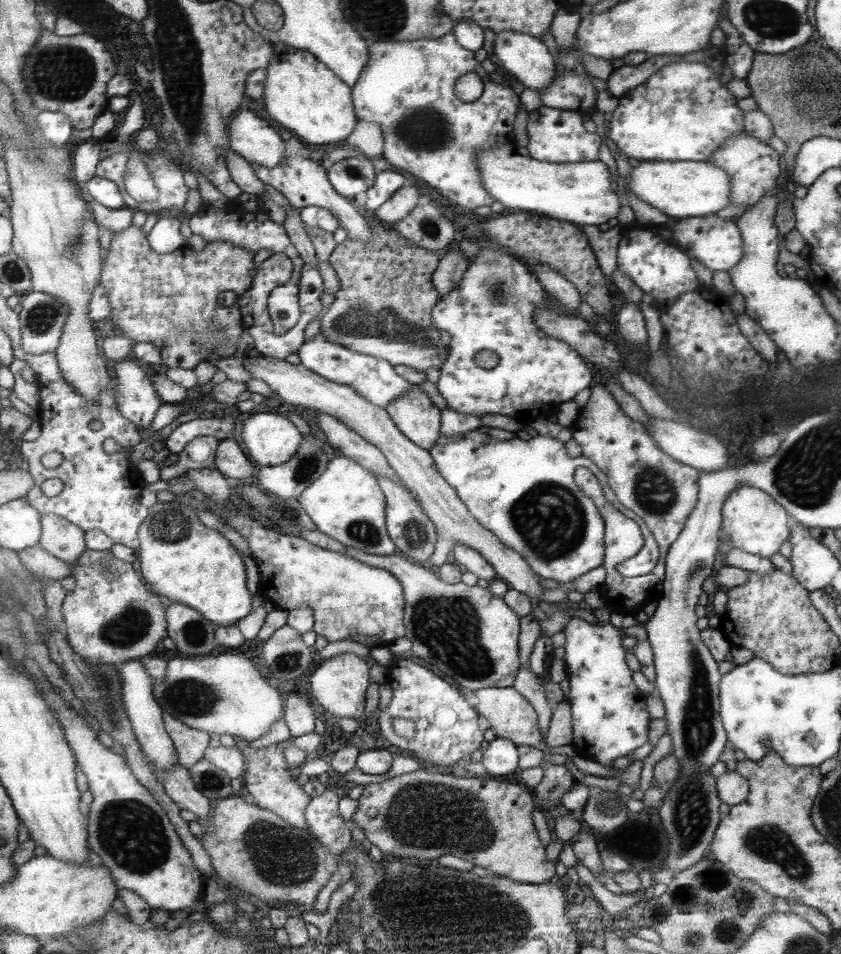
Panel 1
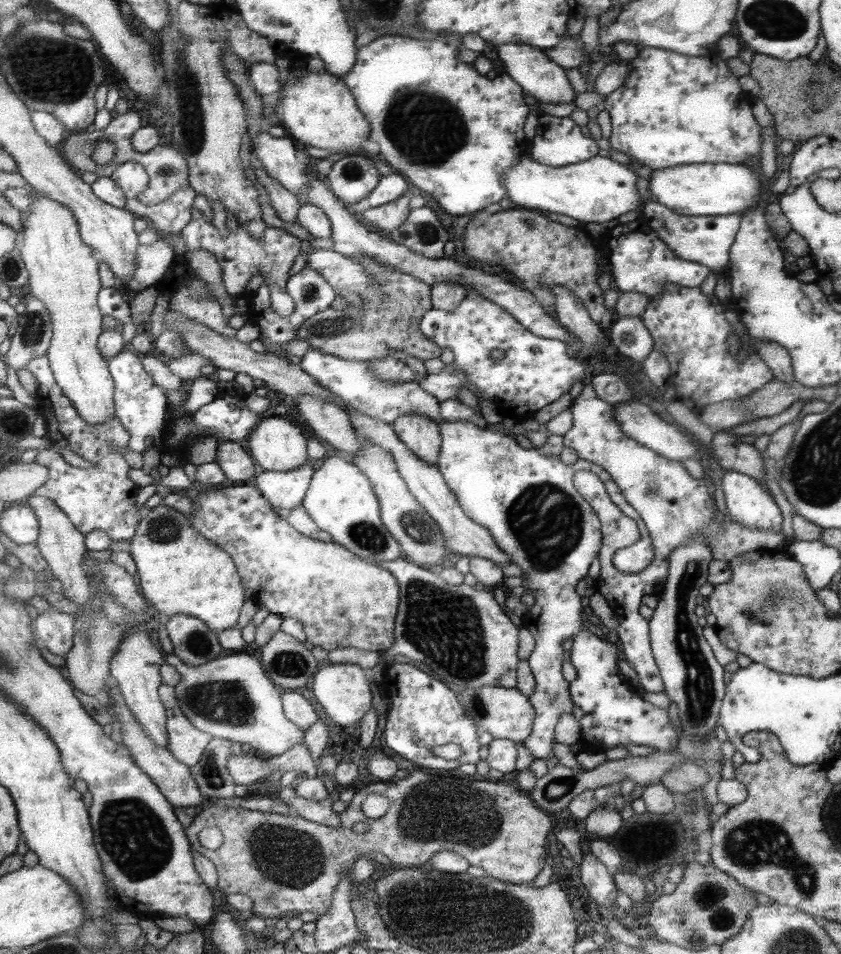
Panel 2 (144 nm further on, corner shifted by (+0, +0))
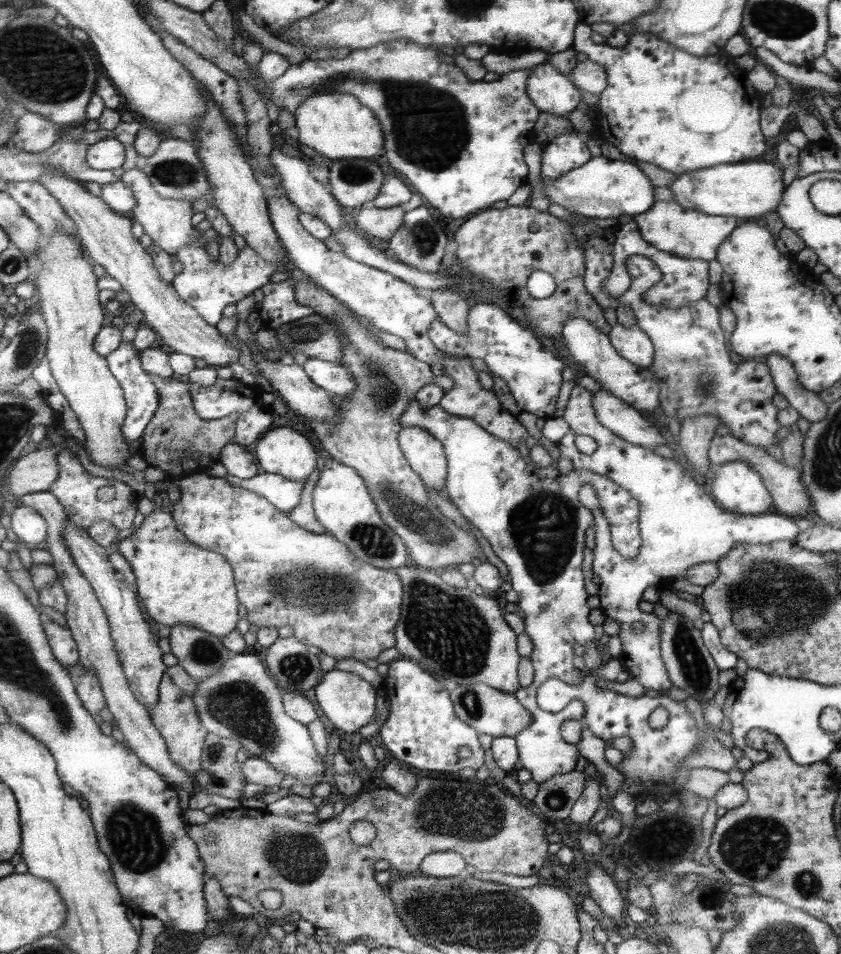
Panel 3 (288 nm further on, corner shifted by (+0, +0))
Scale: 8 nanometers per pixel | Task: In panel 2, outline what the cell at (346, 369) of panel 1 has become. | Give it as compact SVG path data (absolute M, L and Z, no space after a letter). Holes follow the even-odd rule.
M311 348L301 366L313 374L319 384L331 388L337 396L345 398L359 412L367 412L375 418L395 422L399 416L407 412L419 412L431 418L437 418L443 432L443 450L439 458L439 468L449 482L449 488L457 494L465 512L481 526L493 532L497 544L515 560L517 566L525 572L525 588L527 592L535 590L537 604L527 610L525 624L537 638L537 648L531 656L531 668L537 676L537 690L531 696L531 702L537 710L537 728L533 736L525 742L525 748L535 754L535 758L545 758L549 766L559 766L553 758L553 742L557 742L557 726L563 714L573 714L573 694L571 684L563 676L563 658L565 648L563 642L573 638L573 634L587 624L579 620L579 612L583 612L579 598L575 594L575 584L585 576L587 568L593 560L597 560L601 550L601 522L597 512L591 510L591 504L577 494L573 486L573 476L579 470L589 470L599 476L607 490L607 498L631 520L637 522L641 538L635 546L621 548L615 552L613 566L625 574L641 574L655 558L653 542L643 518L635 512L635 508L621 496L619 488L611 480L611 476L589 460L577 460L575 464L561 462L559 456L545 456L539 448L523 448L515 438L493 432L487 428L479 428L469 422L447 422L441 416L441 400L429 394L419 382L393 382L381 378L373 370L373 362L353 362L341 360L333 354L323 354Z

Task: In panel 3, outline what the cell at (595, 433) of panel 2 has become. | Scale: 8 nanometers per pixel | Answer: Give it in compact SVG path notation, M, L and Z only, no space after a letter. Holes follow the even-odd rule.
M573 386L567 410L563 418L571 424L571 432L559 442L563 456L573 460L573 470L591 470L595 474L607 476L615 482L615 486L623 488L631 498L639 502L639 532L641 532L641 550L633 560L623 558L617 550L611 550L611 536L593 534L591 550L593 550L593 566L589 566L589 574L599 576L597 596L599 608L605 616L619 622L619 640L621 640L621 656L617 660L627 668L631 678L643 686L643 690L667 692L671 688L669 672L661 662L661 620L653 614L645 614L637 610L641 594L655 586L661 576L677 576L687 572L687 568L703 564L703 562L719 562L723 556L739 544L775 544L781 540L795 542L799 528L791 522L791 518L781 516L777 512L769 512L763 516L737 516L727 514L715 506L709 494L683 472L679 462L661 458L653 454L653 450L645 450L641 446L629 444L621 440L617 434L609 432L599 420L597 410L593 408L591 392ZM575 434L585 434L597 442L597 450L591 456L577 452L573 444ZM641 622L643 628L635 632L631 624Z

